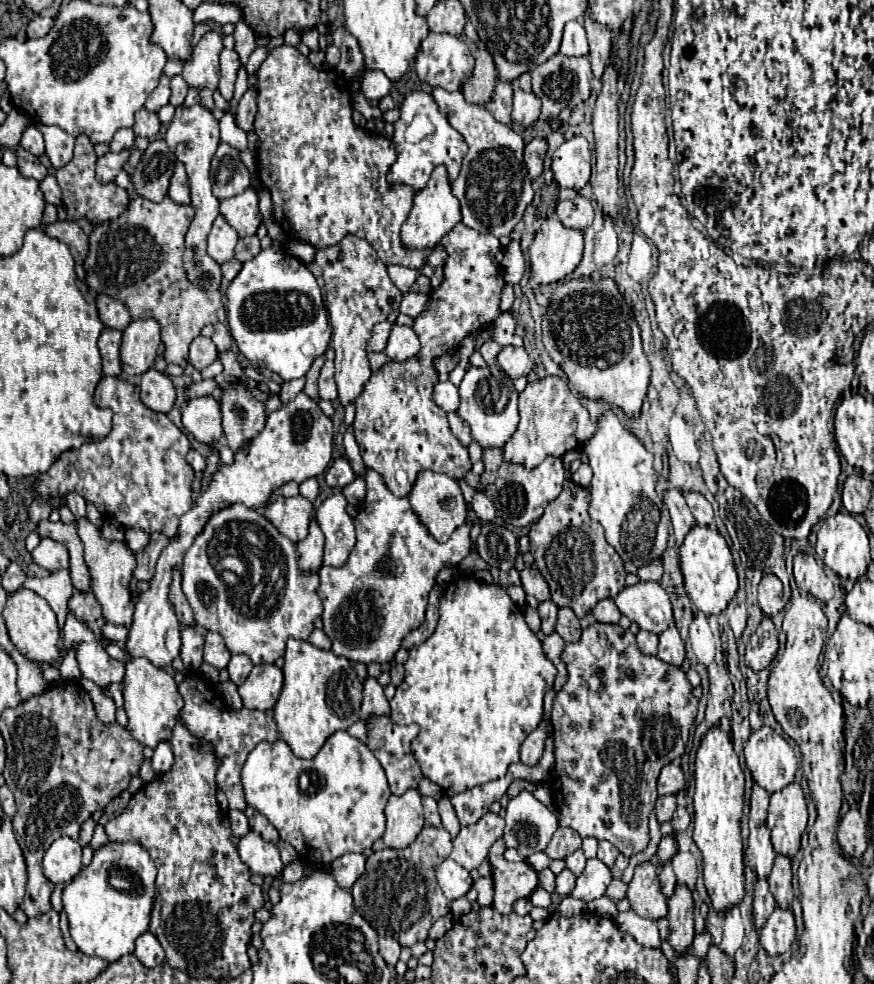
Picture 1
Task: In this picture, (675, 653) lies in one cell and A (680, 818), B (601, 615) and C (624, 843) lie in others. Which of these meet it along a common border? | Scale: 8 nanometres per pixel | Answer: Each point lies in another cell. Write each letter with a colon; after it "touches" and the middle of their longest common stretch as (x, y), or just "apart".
A: apart
B: apart
C: touches (665, 661)

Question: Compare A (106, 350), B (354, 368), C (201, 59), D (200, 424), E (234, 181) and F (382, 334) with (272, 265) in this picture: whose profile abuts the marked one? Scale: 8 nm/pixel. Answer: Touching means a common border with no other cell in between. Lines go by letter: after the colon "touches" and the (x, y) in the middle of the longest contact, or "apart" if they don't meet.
A: apart
B: touches (327, 317)
C: apart
D: apart
E: apart
F: apart

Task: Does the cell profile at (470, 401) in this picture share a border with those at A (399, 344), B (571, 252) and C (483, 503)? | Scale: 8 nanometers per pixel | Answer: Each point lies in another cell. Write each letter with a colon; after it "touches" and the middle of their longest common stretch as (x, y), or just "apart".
A: apart
B: apart
C: apart

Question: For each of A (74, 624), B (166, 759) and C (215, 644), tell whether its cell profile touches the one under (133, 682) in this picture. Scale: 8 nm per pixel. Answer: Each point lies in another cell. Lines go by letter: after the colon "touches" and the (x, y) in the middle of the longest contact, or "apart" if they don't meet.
A: touches (124, 672)
B: touches (159, 743)
C: apart

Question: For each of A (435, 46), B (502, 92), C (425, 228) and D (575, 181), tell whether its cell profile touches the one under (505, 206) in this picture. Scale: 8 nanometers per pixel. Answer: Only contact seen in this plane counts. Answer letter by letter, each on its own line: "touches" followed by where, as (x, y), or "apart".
A: touches (446, 89)
B: touches (497, 120)
C: touches (457, 201)
D: apart

